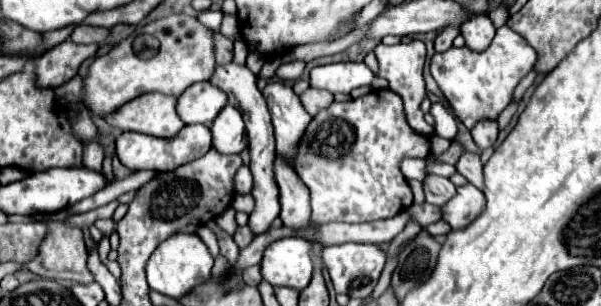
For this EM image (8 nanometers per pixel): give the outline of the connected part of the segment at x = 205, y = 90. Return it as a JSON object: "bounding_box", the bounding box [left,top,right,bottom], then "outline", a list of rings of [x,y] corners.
{"bounding_box":[175,81,227,127],"outline":[[[205,81],[205,83],[189,85],[189,89],[185,89],[185,93],[177,97],[175,109],[185,125],[201,123],[209,127],[225,105],[227,105],[227,97],[209,81]]]}

